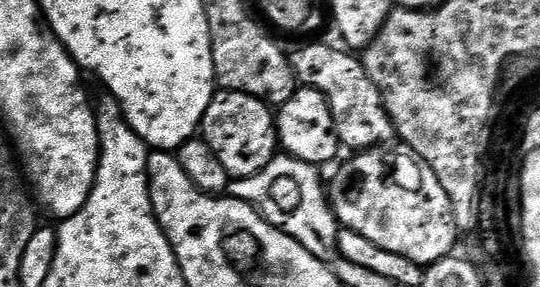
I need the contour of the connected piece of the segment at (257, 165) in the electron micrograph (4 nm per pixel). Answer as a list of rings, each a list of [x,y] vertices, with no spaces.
[[[219,89],[205,109],[201,138],[217,153],[232,180],[249,178],[261,173],[277,154],[277,119],[272,108],[257,97]]]

